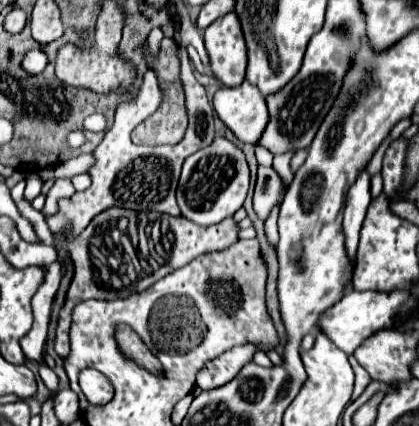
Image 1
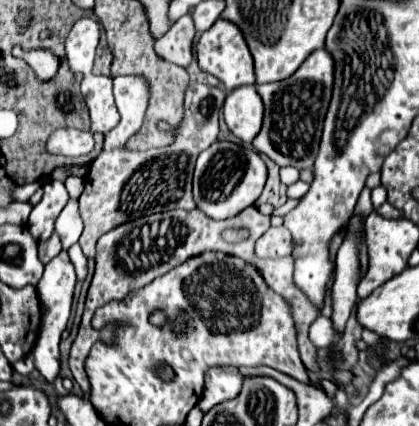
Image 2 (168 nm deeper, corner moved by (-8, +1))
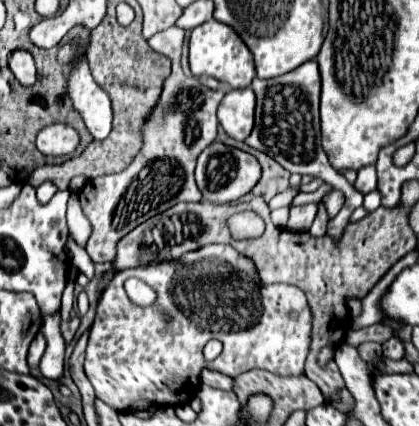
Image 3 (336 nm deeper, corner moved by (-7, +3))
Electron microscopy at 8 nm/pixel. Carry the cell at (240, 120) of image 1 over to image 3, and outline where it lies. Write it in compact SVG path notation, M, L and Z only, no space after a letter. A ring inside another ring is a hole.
M251 88L227 92L217 110L219 124L235 140L245 140L251 134L253 114L255 114L255 94Z

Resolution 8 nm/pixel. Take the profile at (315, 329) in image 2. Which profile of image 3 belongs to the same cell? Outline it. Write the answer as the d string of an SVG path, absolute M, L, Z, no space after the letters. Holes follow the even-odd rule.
M333 190L333 192L329 192L329 194L323 196L323 202L325 202L325 206L327 206L327 214L333 218L333 216L337 216L337 212L341 210L341 206L343 206L343 202L345 202L345 196L343 196L341 190Z

